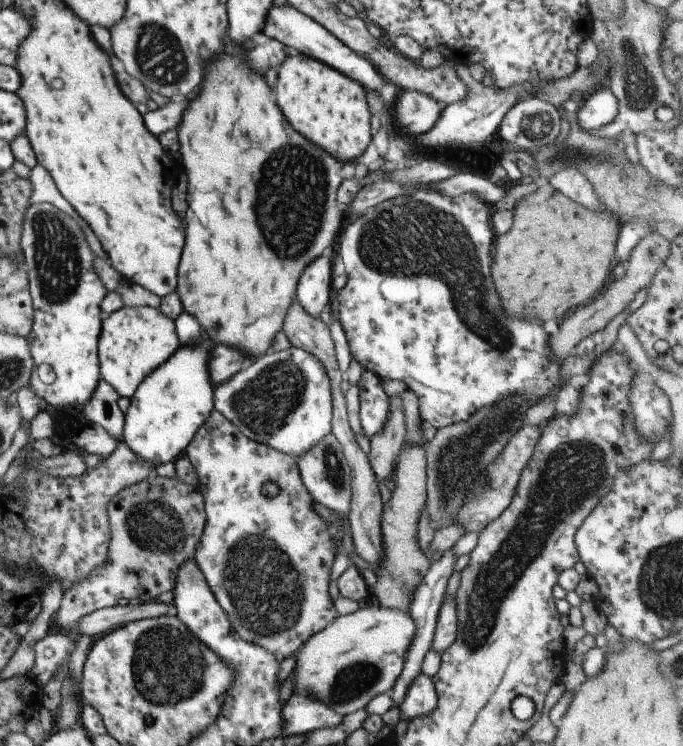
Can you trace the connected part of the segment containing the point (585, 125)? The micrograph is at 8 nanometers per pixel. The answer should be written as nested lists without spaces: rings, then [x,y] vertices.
[[[601,85],[593,94],[588,94],[580,101],[579,110],[574,117],[577,126],[589,133],[611,123],[617,111],[613,94],[607,86]]]

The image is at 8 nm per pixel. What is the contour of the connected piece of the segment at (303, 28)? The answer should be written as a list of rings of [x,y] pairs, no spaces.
[[[284,3],[282,6],[272,5],[269,8],[261,32],[270,39],[275,39],[277,42],[281,42],[281,44],[286,44],[301,52],[301,54],[309,56],[309,58],[315,58],[315,60],[319,60],[319,62],[335,68],[337,72],[345,74],[347,78],[351,78],[355,82],[361,82],[361,86],[365,88],[365,91],[372,90],[376,91],[379,95],[381,94],[381,88],[383,88],[385,81],[381,78],[377,69],[365,57],[351,52],[347,46],[341,44],[328,30],[325,30],[320,24],[311,20],[309,16],[297,12],[288,3]]]

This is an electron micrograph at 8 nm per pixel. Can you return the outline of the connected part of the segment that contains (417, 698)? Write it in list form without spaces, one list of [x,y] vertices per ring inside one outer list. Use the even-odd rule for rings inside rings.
[[[419,673],[419,676],[411,682],[411,686],[405,692],[403,702],[399,704],[399,721],[408,721],[411,718],[427,716],[437,706],[437,695],[430,676]]]

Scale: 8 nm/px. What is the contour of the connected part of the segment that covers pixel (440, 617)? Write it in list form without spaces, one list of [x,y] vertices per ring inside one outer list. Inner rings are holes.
[[[447,596],[438,608],[430,650],[437,652],[439,655],[445,652],[455,640],[457,632],[456,610],[455,596]]]

